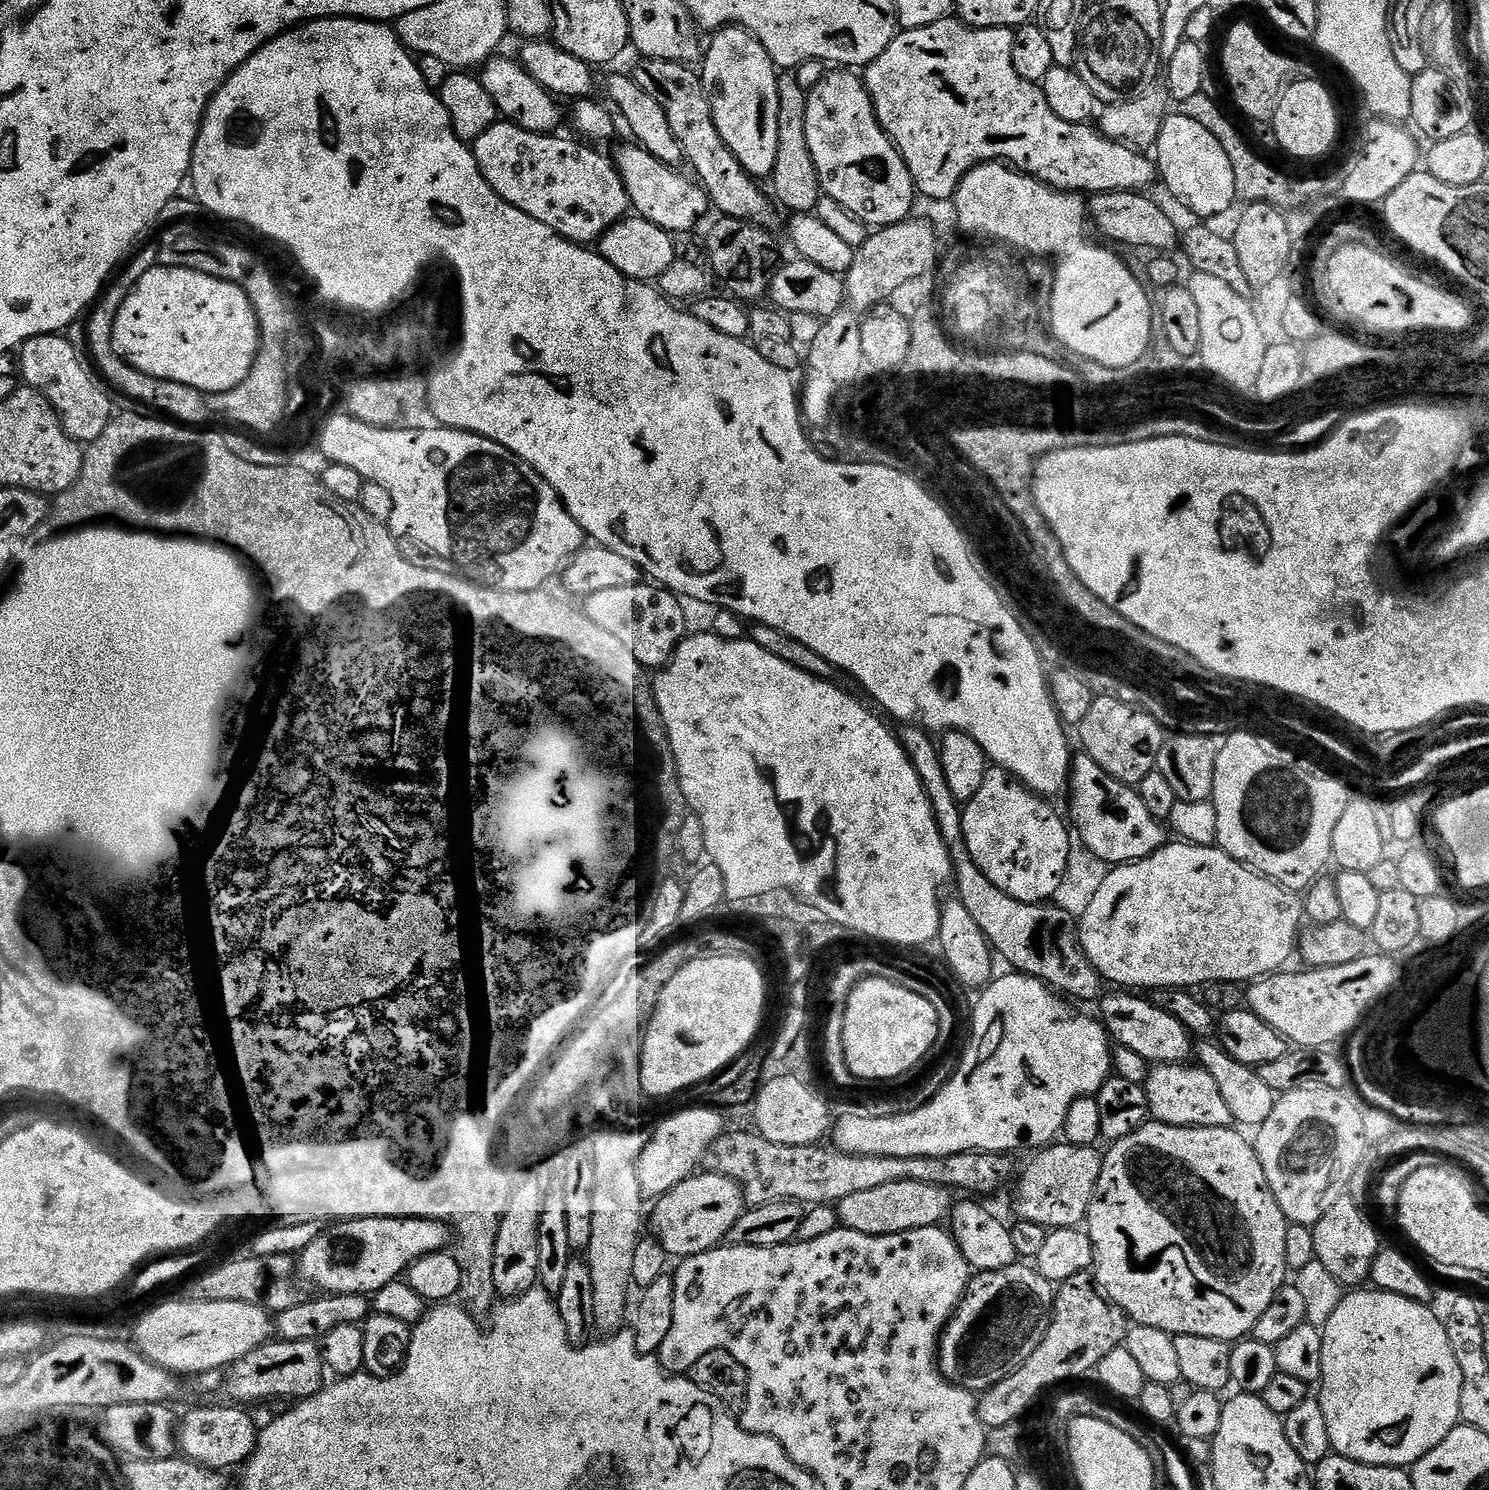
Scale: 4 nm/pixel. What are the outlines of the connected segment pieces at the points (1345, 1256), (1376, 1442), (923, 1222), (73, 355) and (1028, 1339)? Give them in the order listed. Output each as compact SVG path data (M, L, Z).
M1351 1198L1334 1202L1326 1214L1312 1228L1315 1261L1326 1266L1330 1274L1343 1286L1360 1286L1372 1274L1372 1263L1382 1250L1380 1236L1372 1225L1372 1220Z
M1352 1290L1344 1294L1341 1301L1338 1302L1338 1308L1322 1327L1324 1341L1322 1342L1322 1374L1320 1375L1318 1399L1322 1406L1322 1414L1326 1414L1326 1430L1330 1430L1330 1442L1335 1455L1345 1456L1363 1464L1407 1469L1426 1454L1430 1454L1430 1450L1434 1450L1434 1446L1438 1446L1438 1442L1442 1442L1442 1438L1446 1438L1446 1434L1450 1434L1450 1430L1454 1430L1461 1423L1462 1369L1458 1366L1458 1358L1454 1358L1454 1350L1450 1346L1450 1338L1446 1338L1446 1330L1442 1326L1442 1322L1427 1303L1379 1290L1360 1291L1364 1290Z
M890 1182L887 1186L878 1186L874 1190L850 1194L842 1198L835 1209L843 1227L858 1230L858 1234L885 1236L943 1225L954 1207L952 1196L949 1189L930 1182Z
M67 335L35 336L20 345L18 363L23 383L40 392L51 402L70 438L87 446L93 444L102 434L102 430L106 430L106 426L112 421L114 400L111 395L108 397L104 393L105 385L97 379L91 367L88 369L80 361L76 351L78 351L77 345L71 344Z
M1024 1262L1006 1266L1002 1270L976 1272L968 1281L968 1289L960 1300L955 1312L940 1334L938 1349L938 1371L959 1388L973 1394L985 1392L996 1384L1003 1384L1038 1350L1042 1338L1052 1320L1054 1303L1054 1286L1046 1278L1042 1278L1035 1267Z

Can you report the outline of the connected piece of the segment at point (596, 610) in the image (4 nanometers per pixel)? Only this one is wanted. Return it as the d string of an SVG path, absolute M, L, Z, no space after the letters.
M641 582L634 586L617 586L615 590L598 590L598 594L583 601L582 611L598 622L602 630L614 634L618 642L625 644L641 669L659 670L667 664L689 631L684 608L680 604L683 604L681 597L676 593L652 582Z

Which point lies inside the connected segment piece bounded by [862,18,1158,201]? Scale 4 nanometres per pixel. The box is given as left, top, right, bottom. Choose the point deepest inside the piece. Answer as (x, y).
(947, 94)

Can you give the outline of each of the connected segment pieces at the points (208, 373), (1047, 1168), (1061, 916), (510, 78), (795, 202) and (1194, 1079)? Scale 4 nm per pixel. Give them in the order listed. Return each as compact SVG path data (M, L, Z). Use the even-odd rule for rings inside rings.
M157 266L151 268L146 274L142 274L142 278L138 278L136 285L127 289L126 295L120 300L120 309L111 321L110 331L112 334L112 345L116 347L117 354L130 366L134 366L154 378L162 378L170 382L182 382L182 386L194 386L194 390L205 394L226 391L238 386L250 374L260 346L258 318L255 310L252 308L251 299L247 296L244 288L240 284L231 284L225 280L210 278L210 274L202 274L198 270L186 270L185 268L162 268Z
M1056 1142L1035 1153L1016 1184L1016 1216L1043 1224L1048 1230L1074 1228L1088 1219L1088 1211L1102 1174L1104 1157L1087 1144Z
M915 726L901 727L898 735L914 770L918 770L918 778L934 810L938 830L948 847L952 859L954 888L956 884L955 899L960 900L962 906L966 906L968 913L974 917L974 923L982 929L982 934L986 934L993 953L999 959L1001 956L1012 967L1009 969L1033 976L1035 980L1043 980L1057 993L1073 1001L1081 1000L1084 1004L1090 1003L1091 1000L1092 1003L1099 1001L1106 991L1106 981L1098 974L1098 970L1082 950L1077 917L1071 916L1064 908L1055 908L1055 903L1052 902L1018 902L1018 898L1002 894L1002 890L998 890L998 886L994 886L994 882L990 882L990 878L986 878L986 874L978 870L964 841L962 804L954 798L954 794L950 794L950 785L947 784L946 773L942 770L942 758L937 741L925 729Z
M505 54L491 56L479 69L478 79L480 84L490 94L490 98L496 103L496 111L501 117L506 118L507 123L516 124L522 130L531 132L543 132L552 134L557 131L560 124L560 108L557 97L533 78L519 59L512 60Z
M792 74L781 75L776 85L778 86L778 158L774 158L770 183L776 191L774 196L781 209L789 208L789 213L792 214L808 214L815 209L822 195L814 158L810 158L810 146L806 146L808 93L805 88L798 86L796 77Z
M1157 1064L1149 1071L1148 1110L1161 1124L1173 1124L1181 1130L1226 1128L1233 1123L1230 1106L1222 1099L1218 1085L1205 1068L1183 1064Z

